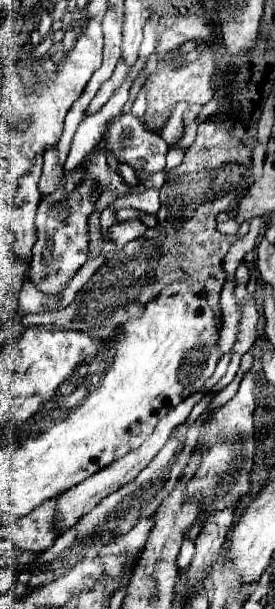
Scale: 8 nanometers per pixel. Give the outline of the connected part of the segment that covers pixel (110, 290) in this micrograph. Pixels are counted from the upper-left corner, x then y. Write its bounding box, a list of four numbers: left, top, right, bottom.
[23,122,251,338]

